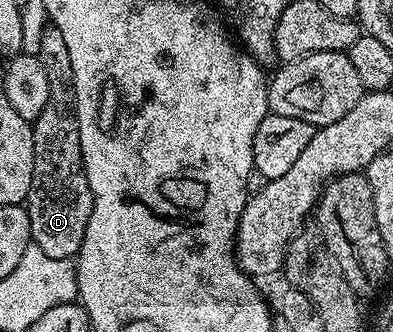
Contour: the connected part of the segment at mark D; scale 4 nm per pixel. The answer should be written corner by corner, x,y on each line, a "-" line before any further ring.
47,25
40,33
37,54
49,77
49,101
33,121
33,181
25,206
29,213
34,246
49,257
58,260
71,259
78,254
84,241
87,222
95,204
81,157
81,137
75,112
73,65
69,62
65,37
61,37
54,25

